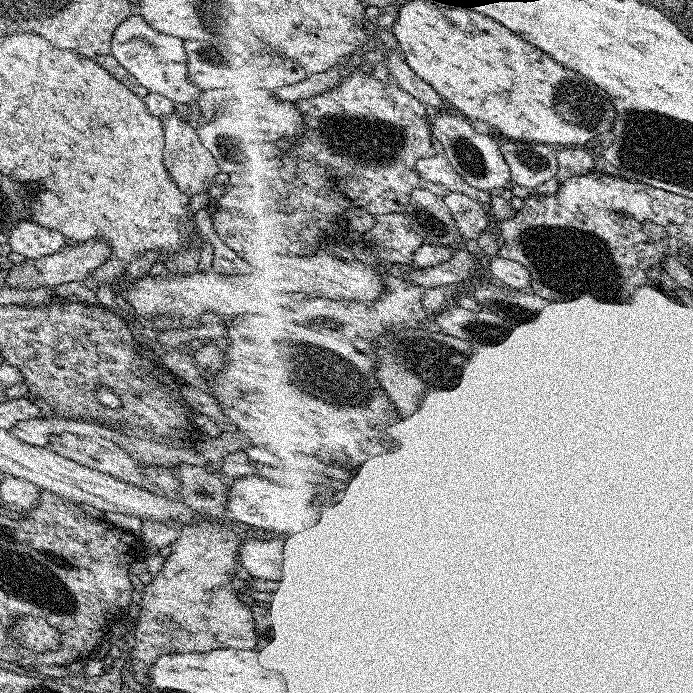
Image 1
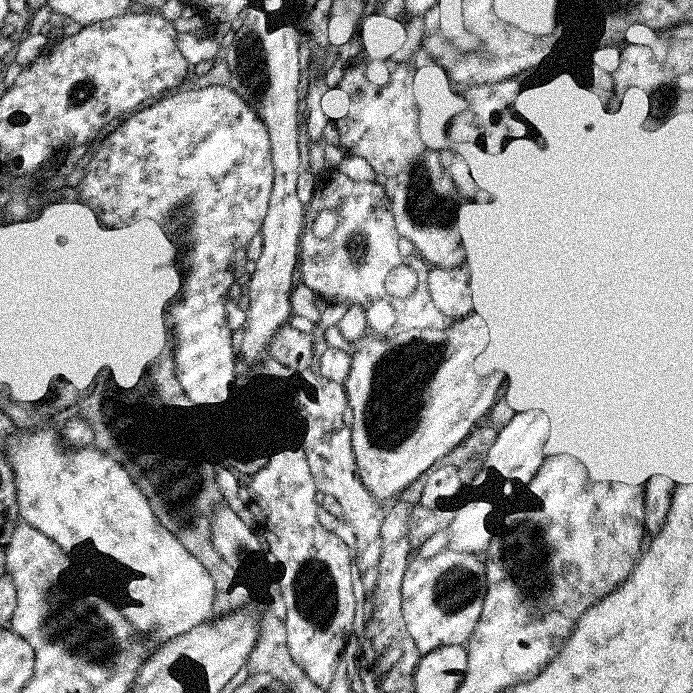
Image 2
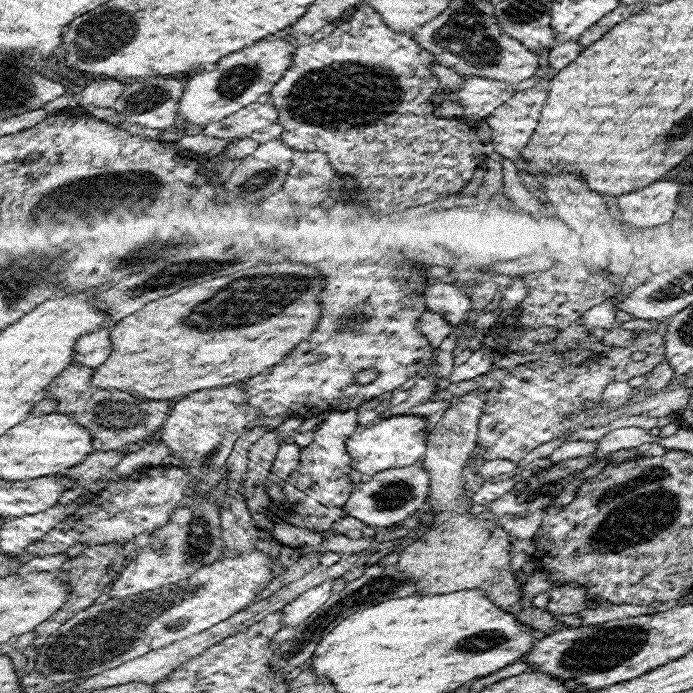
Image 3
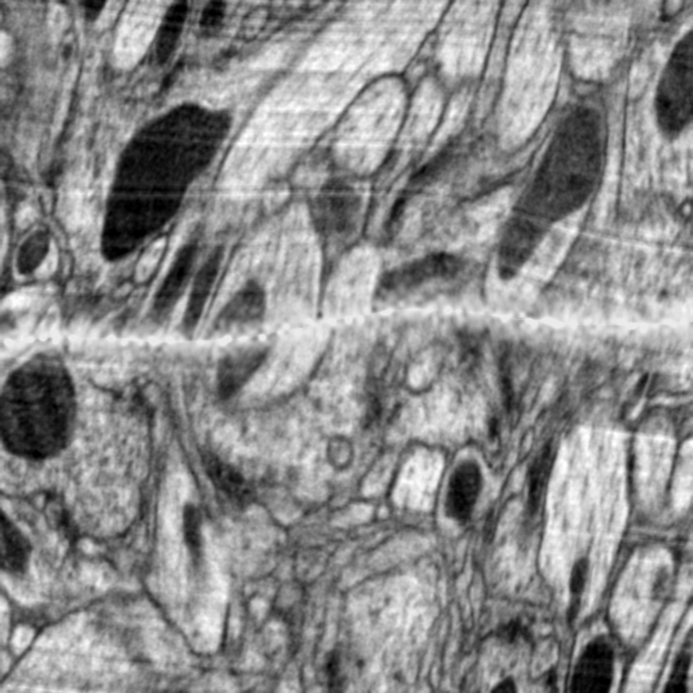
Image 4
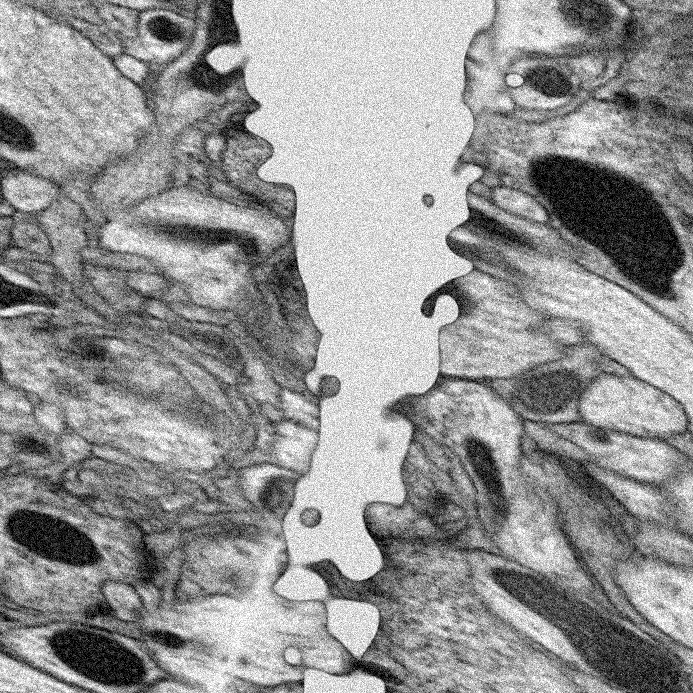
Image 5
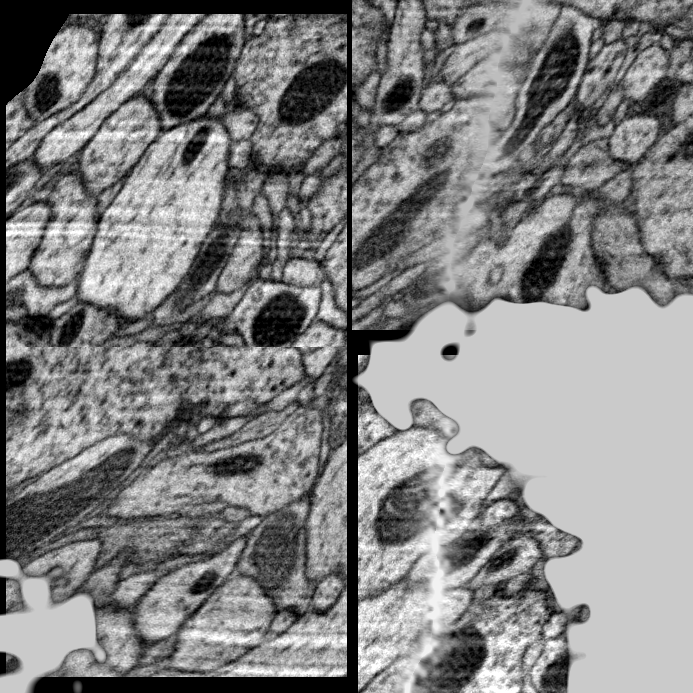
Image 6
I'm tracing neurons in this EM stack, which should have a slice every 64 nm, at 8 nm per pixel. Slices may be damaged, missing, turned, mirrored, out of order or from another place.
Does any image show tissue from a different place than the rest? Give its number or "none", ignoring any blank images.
2

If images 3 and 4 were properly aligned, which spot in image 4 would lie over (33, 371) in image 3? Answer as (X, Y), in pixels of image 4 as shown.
(288, 134)

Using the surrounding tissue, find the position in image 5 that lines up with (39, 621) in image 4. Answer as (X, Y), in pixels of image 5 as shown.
(149, 88)

